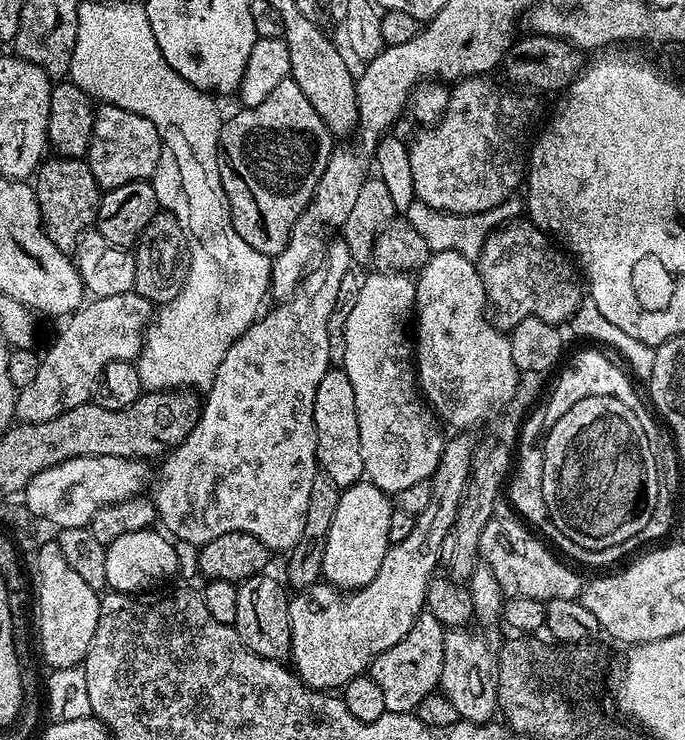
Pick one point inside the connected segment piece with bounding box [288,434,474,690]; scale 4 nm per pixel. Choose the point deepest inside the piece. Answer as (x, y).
(335, 635)

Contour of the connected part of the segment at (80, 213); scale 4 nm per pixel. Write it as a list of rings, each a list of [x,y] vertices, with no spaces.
[[[57,155],[45,159],[35,173],[34,187],[40,207],[42,226],[50,242],[54,242],[58,250],[69,254],[75,253],[76,243],[96,223],[102,195],[102,189],[98,186],[94,174],[90,174],[87,159]]]

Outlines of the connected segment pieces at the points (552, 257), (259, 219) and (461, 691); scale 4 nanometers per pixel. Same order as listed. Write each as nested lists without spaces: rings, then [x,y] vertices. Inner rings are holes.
[[[517,218],[490,233],[480,251],[478,267],[495,323],[501,329],[510,330],[527,316],[537,316],[542,318],[542,322],[560,326],[563,325],[563,320],[564,323],[571,321],[578,310],[582,299],[582,276],[577,265],[557,247],[553,237],[545,229],[537,228],[527,218]]]
[[[291,78],[278,82],[258,106],[239,111],[220,125],[222,186],[238,238],[274,258],[290,242],[294,222],[312,200],[318,178],[332,157],[334,137]]]
[[[471,627],[454,628],[444,633],[444,653],[442,654],[442,674],[438,685],[444,691],[448,704],[461,720],[469,720],[471,724],[489,723],[497,715],[496,698],[496,665],[498,663],[498,644],[495,644],[484,632],[471,632]]]

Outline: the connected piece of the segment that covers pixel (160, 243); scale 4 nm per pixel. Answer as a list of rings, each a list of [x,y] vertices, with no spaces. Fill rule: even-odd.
[[[163,210],[157,211],[150,226],[136,239],[134,255],[134,291],[153,306],[171,302],[188,277],[188,243],[182,226],[178,226],[178,218]]]

